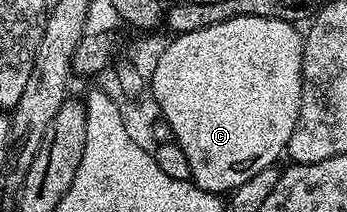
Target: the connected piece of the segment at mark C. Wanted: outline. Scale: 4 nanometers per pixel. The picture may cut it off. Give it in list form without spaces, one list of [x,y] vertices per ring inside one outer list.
[[[244,16],[243,18],[231,18],[227,22],[219,22],[219,26],[207,26],[207,30],[191,30],[191,34],[183,34],[182,36],[174,35],[173,41],[169,45],[165,44],[159,54],[159,60],[155,65],[155,70],[151,77],[151,96],[153,92],[153,100],[157,103],[160,119],[166,120],[173,131],[175,143],[183,150],[183,154],[187,154],[187,162],[189,163],[189,174],[194,184],[198,184],[203,190],[208,192],[216,192],[218,194],[228,194],[233,189],[243,186],[243,182],[247,182],[247,178],[255,178],[255,174],[259,174],[259,170],[264,168],[272,168],[278,163],[277,159],[283,156],[283,153],[289,147],[289,139],[295,130],[295,122],[299,118],[299,106],[301,105],[301,71],[303,70],[303,36],[299,31],[298,25],[288,20],[276,20],[275,18],[251,18]]]

